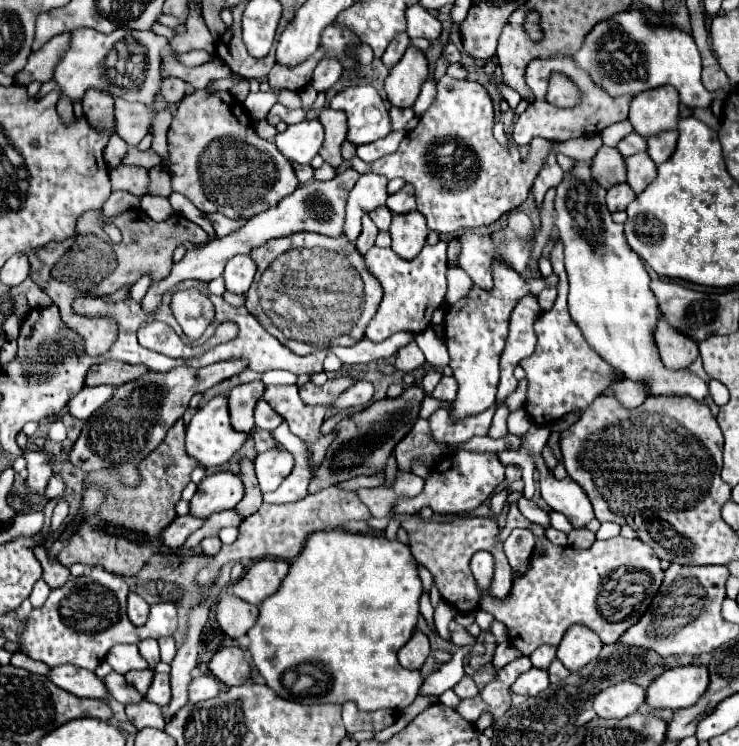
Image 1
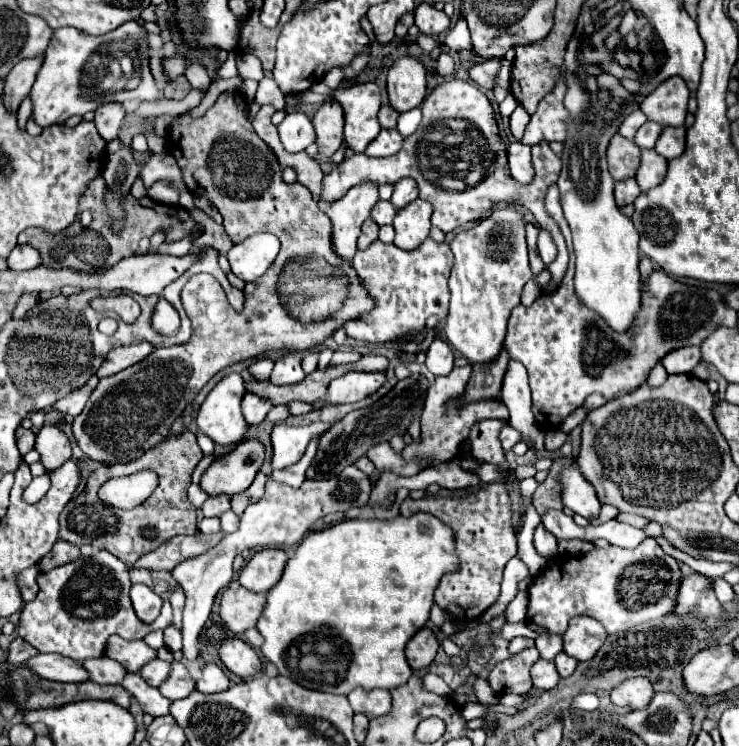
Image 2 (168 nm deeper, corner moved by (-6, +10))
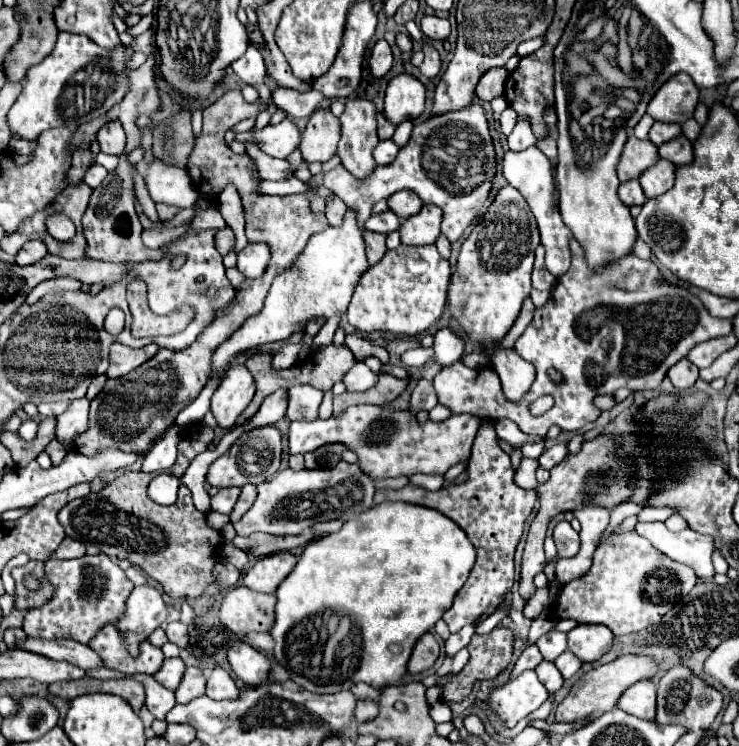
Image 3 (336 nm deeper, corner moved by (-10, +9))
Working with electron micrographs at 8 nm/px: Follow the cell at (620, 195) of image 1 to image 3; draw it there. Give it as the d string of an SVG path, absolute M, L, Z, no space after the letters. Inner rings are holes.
M631 179L631 181L625 181L621 183L619 187L619 199L625 203L625 205L643 205L643 201L647 201L641 185L637 179Z

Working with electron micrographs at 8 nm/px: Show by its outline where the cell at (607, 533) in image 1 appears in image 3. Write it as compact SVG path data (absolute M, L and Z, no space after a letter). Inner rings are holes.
M637 523L635 531L649 539L655 549L671 557L673 561L679 561L683 565L689 565L695 569L695 575L699 579L713 581L715 569L711 563L713 555L713 541L707 535L695 533L691 529L673 533L665 527L665 523Z

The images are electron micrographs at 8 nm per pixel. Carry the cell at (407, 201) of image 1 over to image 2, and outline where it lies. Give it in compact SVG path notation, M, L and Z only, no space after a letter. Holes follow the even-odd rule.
M403 178L395 184L393 188L393 196L391 196L391 204L395 206L395 210L405 208L409 202L413 202L419 196L417 192L417 184L411 178Z

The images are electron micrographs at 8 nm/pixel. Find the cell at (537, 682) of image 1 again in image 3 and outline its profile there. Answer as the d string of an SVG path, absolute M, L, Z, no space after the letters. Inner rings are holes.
M541 661L541 665L535 669L537 675L539 675L539 681L545 685L545 689L549 693L555 693L561 689L563 685L563 675L559 673L559 669L555 667L555 663L547 663L547 661Z

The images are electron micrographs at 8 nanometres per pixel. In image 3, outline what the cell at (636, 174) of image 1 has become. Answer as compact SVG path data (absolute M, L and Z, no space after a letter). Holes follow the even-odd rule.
M659 159L651 169L641 173L639 177L639 183L649 199L659 197L663 195L663 191L671 189L673 181L675 181L675 165L667 159Z

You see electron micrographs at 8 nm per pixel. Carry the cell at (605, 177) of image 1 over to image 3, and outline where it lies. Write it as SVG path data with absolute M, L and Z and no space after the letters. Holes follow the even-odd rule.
M629 135L625 149L621 153L619 165L617 165L617 175L623 181L637 179L645 169L655 165L657 159L659 159L657 147L651 145L651 141L647 141L647 139L641 141L641 139Z

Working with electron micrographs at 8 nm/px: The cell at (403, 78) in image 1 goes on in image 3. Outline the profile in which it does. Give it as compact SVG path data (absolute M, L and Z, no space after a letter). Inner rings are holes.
M401 73L389 81L385 91L383 113L395 125L419 117L423 113L423 107L425 107L425 85L417 77Z

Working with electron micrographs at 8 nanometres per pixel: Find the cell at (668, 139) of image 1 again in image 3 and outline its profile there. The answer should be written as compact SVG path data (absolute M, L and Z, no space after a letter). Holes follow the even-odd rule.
M679 135L673 141L659 145L659 157L669 159L675 165L687 165L693 161L693 143L685 135Z

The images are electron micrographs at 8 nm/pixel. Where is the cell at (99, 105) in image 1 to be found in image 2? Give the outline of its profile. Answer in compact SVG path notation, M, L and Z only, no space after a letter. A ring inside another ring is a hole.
M109 102L109 104L103 104L97 108L95 112L95 126L97 126L97 132L99 136L105 140L105 142L111 142L117 138L117 132L121 128L121 122L125 118L125 110L121 104L117 102Z

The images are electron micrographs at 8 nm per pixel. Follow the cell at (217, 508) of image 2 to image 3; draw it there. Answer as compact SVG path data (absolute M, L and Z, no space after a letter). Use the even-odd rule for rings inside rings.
M227 487L227 489L219 489L217 495L211 497L211 509L217 513L225 513L229 515L237 503L239 497L239 489L237 487Z

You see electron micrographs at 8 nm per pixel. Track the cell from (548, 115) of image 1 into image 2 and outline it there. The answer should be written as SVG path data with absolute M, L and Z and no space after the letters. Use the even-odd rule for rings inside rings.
M563 76L557 80L557 86L551 94L547 94L541 102L537 112L531 116L531 122L525 130L523 144L535 146L539 142L553 142L559 140L563 142L567 132L565 132L565 118L567 110L563 106L563 96L565 96L565 82Z

